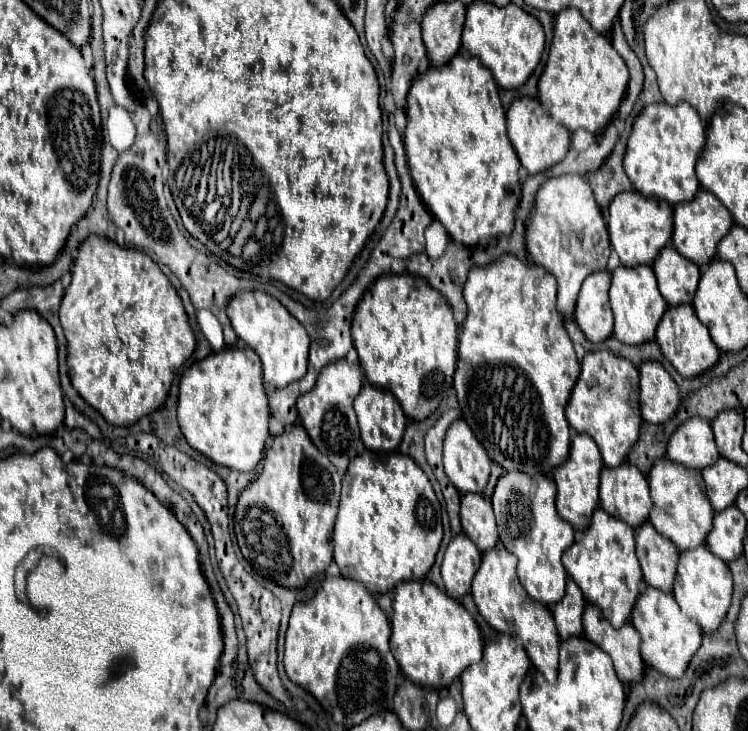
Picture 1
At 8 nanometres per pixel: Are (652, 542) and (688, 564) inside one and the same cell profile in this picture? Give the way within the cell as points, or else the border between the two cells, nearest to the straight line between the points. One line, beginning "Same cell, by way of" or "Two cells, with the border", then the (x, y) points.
Two cells, with the border (672, 593), (674, 588), (674, 581), (676, 578), (677, 566), (679, 563), (680, 552)

